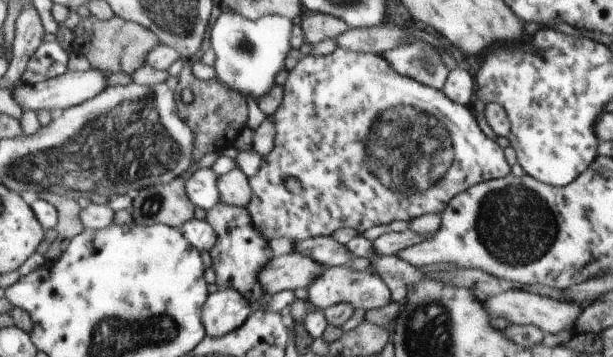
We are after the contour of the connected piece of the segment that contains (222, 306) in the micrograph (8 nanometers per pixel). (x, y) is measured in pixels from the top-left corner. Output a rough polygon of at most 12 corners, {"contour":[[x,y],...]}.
{"contour":[[223,288],[204,305],[207,336],[225,337],[253,314],[251,302]]}

